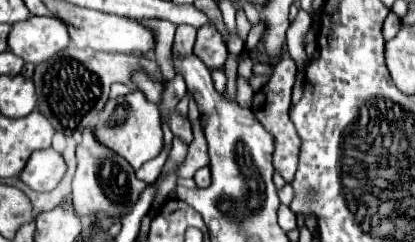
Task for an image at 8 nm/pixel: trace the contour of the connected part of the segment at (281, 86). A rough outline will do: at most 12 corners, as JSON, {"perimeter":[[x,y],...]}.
{"perimeter":[[283,56],[254,95],[254,115],[274,135],[274,167],[298,169],[300,135],[290,121],[296,63]]}

